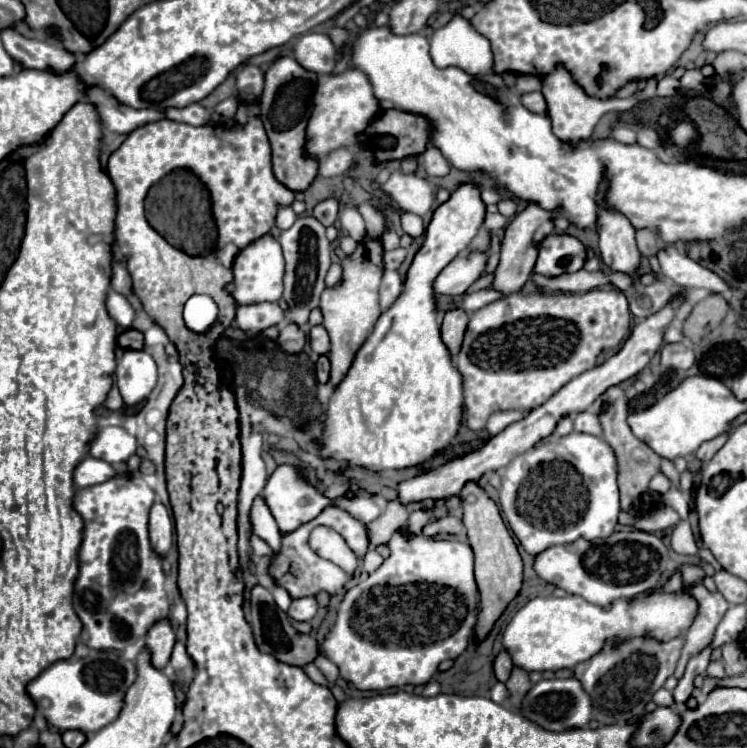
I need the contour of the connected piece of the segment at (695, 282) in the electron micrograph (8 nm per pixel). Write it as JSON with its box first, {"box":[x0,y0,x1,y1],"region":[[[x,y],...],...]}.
{"box":[657,247,727,293],"region":[[[667,247],[657,255],[661,263],[661,275],[671,279],[675,285],[685,289],[707,289],[709,293],[727,293],[727,283],[715,275],[713,271],[701,267],[685,253],[677,251],[675,247]]]}

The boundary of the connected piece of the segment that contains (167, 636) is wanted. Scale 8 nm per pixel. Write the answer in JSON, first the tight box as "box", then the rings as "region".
{"box":[145,619,175,669],"region":[[[167,619],[155,623],[147,631],[145,649],[151,649],[151,665],[155,665],[155,669],[165,669],[165,665],[171,659],[173,645],[175,645],[175,631],[171,629]]]}

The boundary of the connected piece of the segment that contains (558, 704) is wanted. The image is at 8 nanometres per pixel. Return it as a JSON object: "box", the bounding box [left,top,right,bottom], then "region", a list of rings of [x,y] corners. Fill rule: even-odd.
{"box":[519,677,591,731],"region":[[[575,677],[573,679],[541,679],[529,689],[525,699],[521,701],[519,713],[523,713],[523,717],[527,717],[529,721],[535,721],[535,725],[547,731],[567,731],[567,729],[587,727],[587,723],[591,721],[591,699]]]}

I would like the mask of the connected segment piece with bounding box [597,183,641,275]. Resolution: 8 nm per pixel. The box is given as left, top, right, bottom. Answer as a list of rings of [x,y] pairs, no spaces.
[[[605,183],[597,195],[597,203],[601,205],[597,221],[601,261],[611,271],[635,275],[641,267],[641,253],[635,243],[635,229],[625,215],[603,207],[603,193]]]

